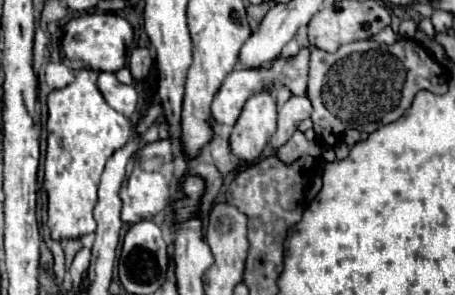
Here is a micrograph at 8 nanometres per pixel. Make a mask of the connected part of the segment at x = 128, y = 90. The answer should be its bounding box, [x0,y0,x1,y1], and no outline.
[97,73,137,117]

